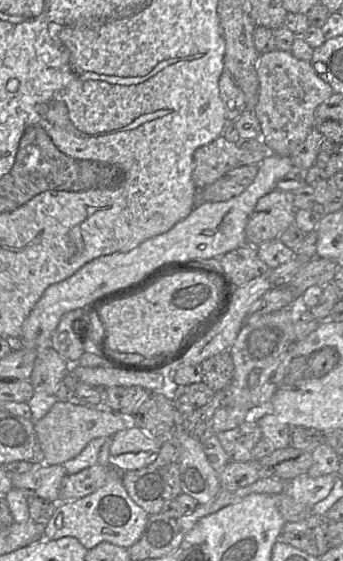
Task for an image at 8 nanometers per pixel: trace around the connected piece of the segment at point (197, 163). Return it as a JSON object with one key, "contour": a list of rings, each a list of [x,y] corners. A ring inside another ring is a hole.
{"contour":[[[220,135],[212,142],[200,146],[194,152],[193,182],[197,189],[212,184],[227,172],[239,166],[239,143],[228,141]]]}

